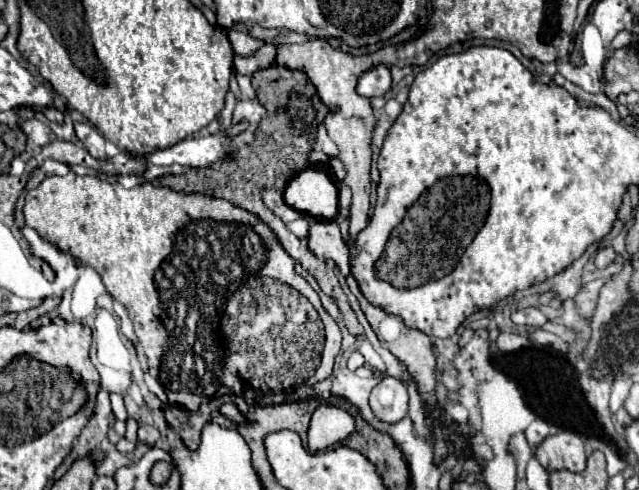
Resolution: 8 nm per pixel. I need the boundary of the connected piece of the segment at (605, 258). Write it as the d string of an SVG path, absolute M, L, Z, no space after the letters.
M611 247L599 249L599 253L597 253L597 267L599 267L599 269L611 265L613 261L615 261L615 249L611 249Z

